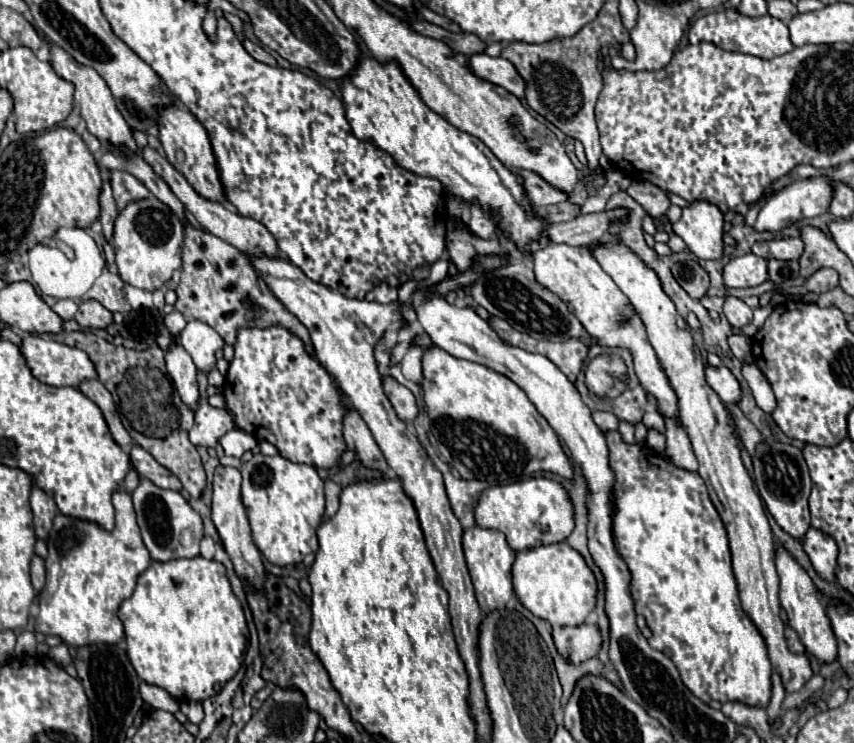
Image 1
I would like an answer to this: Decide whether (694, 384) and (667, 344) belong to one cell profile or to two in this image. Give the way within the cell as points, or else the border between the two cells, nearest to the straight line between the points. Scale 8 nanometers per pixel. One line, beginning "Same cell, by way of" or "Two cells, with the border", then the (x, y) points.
Same cell, by way of (686, 353)

